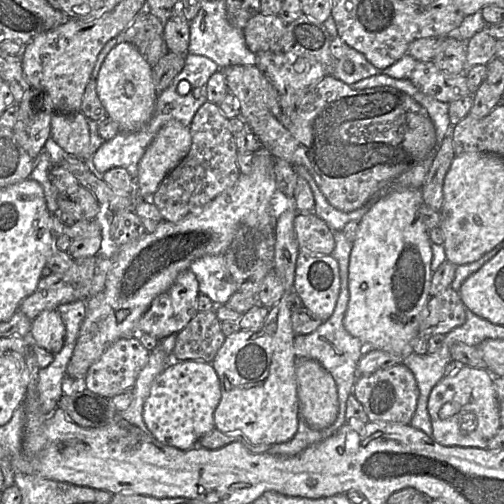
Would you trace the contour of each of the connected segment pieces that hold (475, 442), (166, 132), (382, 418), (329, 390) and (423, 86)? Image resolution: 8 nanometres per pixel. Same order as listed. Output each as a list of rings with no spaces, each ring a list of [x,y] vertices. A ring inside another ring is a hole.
[[[463,366],[455,373],[444,376],[432,389],[428,411],[433,429],[433,439],[444,446],[488,448],[490,441],[501,428],[500,410],[494,386],[494,376],[487,369]]]
[[[170,120],[147,147],[138,165],[137,193],[152,201],[165,177],[187,156],[192,144],[189,127]]]
[[[403,363],[378,370],[371,375],[358,376],[352,393],[363,406],[369,421],[403,425],[410,425],[419,397],[415,376]]]
[[[296,357],[295,367],[301,416],[314,430],[330,427],[339,412],[337,386],[332,375],[312,359]]]
[[[417,61],[409,80],[423,94],[450,103],[473,95],[464,74],[451,74],[439,69],[433,61]]]

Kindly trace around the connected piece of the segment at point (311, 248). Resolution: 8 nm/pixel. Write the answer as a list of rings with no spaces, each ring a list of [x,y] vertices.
[[[298,213],[294,220],[298,251],[331,255],[335,247],[334,231],[314,213]]]

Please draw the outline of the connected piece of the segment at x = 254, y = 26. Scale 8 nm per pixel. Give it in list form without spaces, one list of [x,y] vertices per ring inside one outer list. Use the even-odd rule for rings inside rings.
[[[261,12],[251,18],[242,30],[249,50],[254,54],[261,51],[281,52],[281,40],[286,24],[278,15]]]

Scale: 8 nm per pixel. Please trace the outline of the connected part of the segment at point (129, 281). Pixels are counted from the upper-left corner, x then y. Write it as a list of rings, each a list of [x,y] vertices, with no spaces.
[[[260,147],[254,152],[254,155],[251,173],[240,175],[233,186],[219,194],[200,210],[192,212],[177,222],[162,221],[153,232],[146,233],[136,242],[118,248],[111,238],[110,230],[114,214],[103,215],[101,211],[98,212],[94,220],[100,226],[102,241],[101,249],[97,254],[112,259],[112,267],[108,272],[104,289],[86,302],[86,316],[66,369],[67,379],[81,380],[83,383],[91,365],[101,357],[111,344],[121,338],[137,336],[137,325],[149,309],[152,301],[168,291],[179,274],[189,269],[195,260],[209,255],[223,256],[239,227],[246,226],[260,232],[274,232],[275,234],[277,218],[274,216],[270,204],[272,195],[277,189],[274,174],[275,158],[264,147]]]

